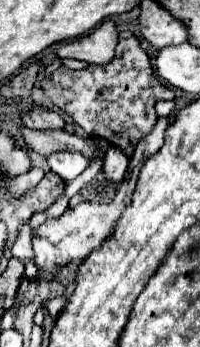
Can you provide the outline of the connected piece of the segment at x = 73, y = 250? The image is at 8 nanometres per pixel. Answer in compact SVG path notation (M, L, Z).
M160 117L158 123L154 125L154 129L150 131L150 135L146 135L136 151L134 151L134 157L128 165L128 171L126 171L126 177L116 193L116 197L106 203L106 205L100 205L100 203L78 203L78 207L74 209L66 209L64 215L56 217L56 219L46 219L36 231L34 231L34 237L32 237L32 245L34 245L34 253L36 253L36 267L48 275L56 275L62 267L70 265L72 261L76 259L86 259L96 247L100 247L106 237L110 237L110 233L114 233L114 227L124 211L124 207L130 205L130 199L132 199L132 193L134 193L134 185L138 181L138 175L140 175L140 169L144 167L146 159L156 153L160 147L162 147L162 141L164 141L164 131L166 127L170 125L168 117Z

